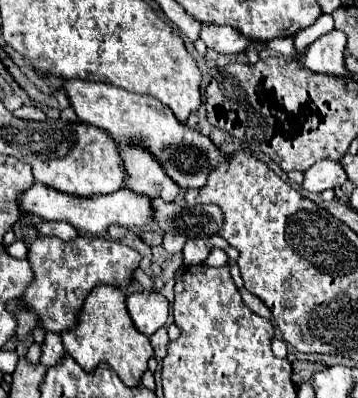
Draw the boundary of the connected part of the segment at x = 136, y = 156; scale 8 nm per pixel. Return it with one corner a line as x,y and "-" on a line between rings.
119,145
123,161
125,161
125,171
129,175
127,179
127,189
135,193
143,193
151,199
161,197
165,201
175,201
179,195
179,185
175,185
167,173
161,169
161,165
143,149
139,147
129,147
129,145

